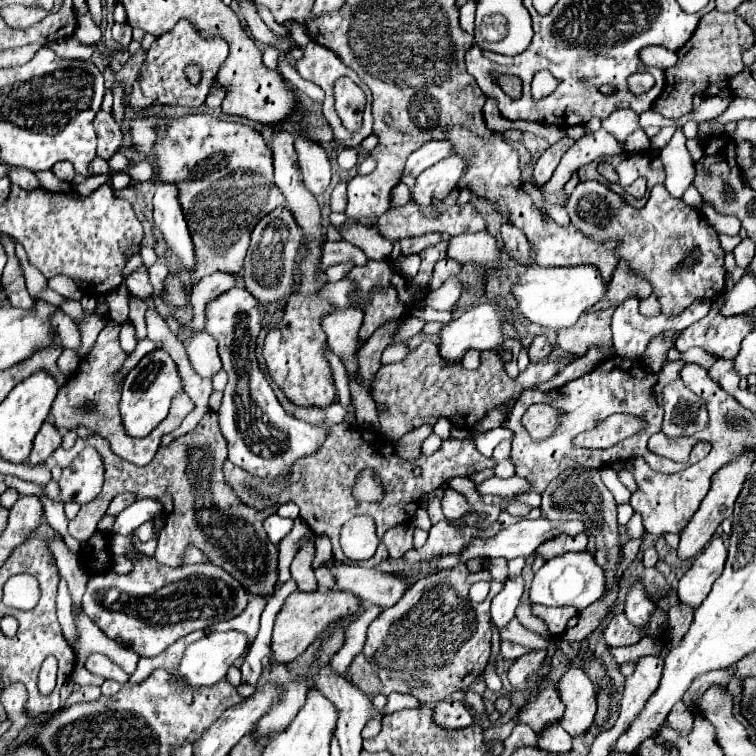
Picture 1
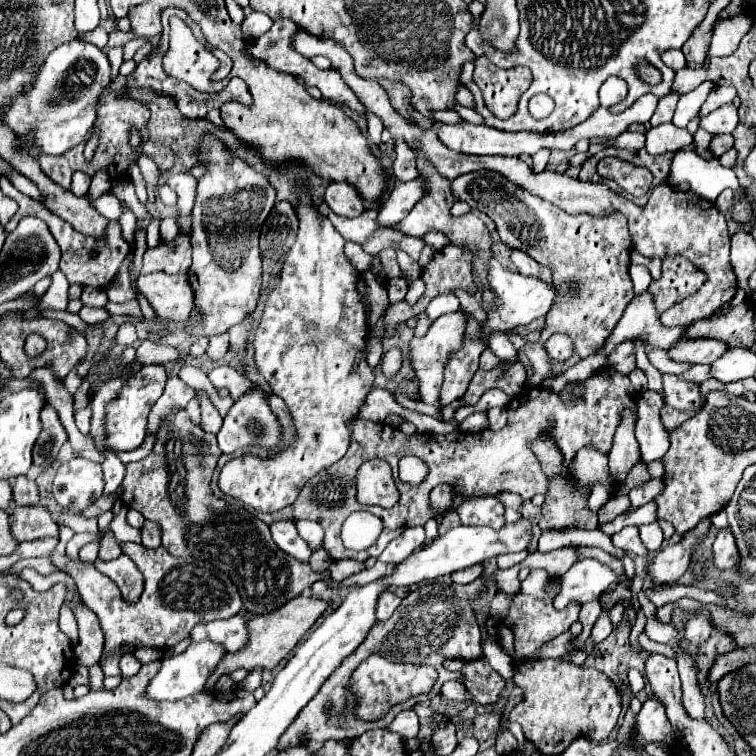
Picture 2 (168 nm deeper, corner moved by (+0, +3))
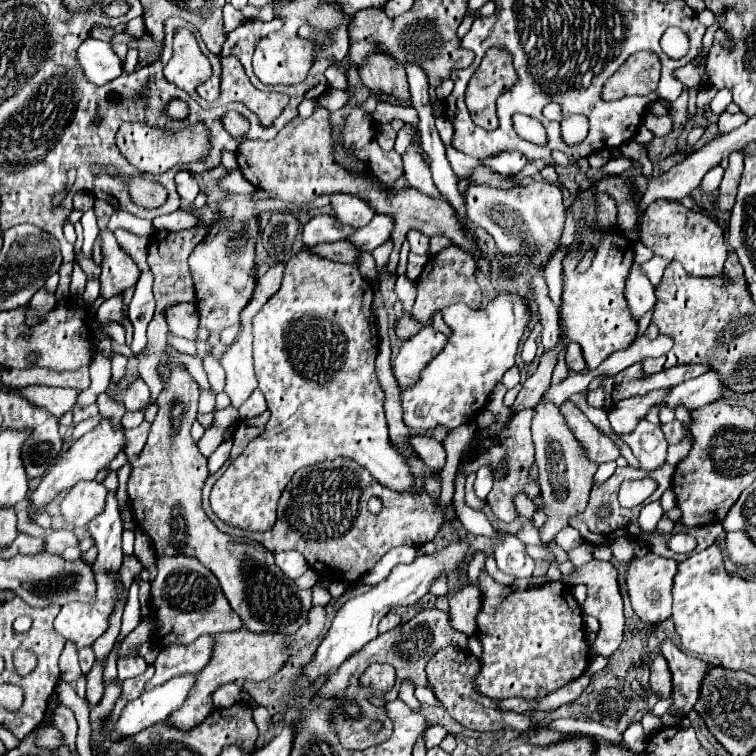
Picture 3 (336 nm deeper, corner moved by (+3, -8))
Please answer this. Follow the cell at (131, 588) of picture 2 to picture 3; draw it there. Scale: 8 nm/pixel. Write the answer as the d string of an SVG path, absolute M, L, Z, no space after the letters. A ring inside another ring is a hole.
M96 662L96 666L92 668L92 672L88 674L88 686L86 686L86 700L90 702L90 706L96 706L102 700L104 694L104 682L102 682L102 670L104 664Z

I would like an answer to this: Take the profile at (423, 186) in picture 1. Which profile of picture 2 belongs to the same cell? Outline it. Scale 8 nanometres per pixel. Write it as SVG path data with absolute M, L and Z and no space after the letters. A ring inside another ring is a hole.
M417 177L407 183L399 183L393 193L387 197L387 201L379 207L379 221L381 225L393 225L403 221L413 205L425 197L425 179Z

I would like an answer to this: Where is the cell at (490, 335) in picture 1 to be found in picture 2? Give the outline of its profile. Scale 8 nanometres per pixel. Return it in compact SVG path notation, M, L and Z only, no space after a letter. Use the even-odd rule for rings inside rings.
M463 311L441 315L439 319L433 321L433 325L429 327L425 337L421 337L421 339L415 337L411 341L411 361L413 361L415 375L419 377L421 401L425 401L429 405L435 405L435 407L441 407L439 393L441 393L441 383L443 383L443 371L445 371L445 365L447 365L449 357L453 353L457 353L461 349L461 345L463 345L467 319L469 319L469 313L463 313Z

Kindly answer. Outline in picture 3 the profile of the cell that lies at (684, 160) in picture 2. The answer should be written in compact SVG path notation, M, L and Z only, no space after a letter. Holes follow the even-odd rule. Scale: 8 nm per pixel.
M716 166L716 168L708 170L708 174L706 174L706 176L702 178L702 182L700 182L700 188L702 188L704 192L708 192L708 194L718 192L718 184L720 184L720 180L722 180L722 174L724 174L722 166Z

